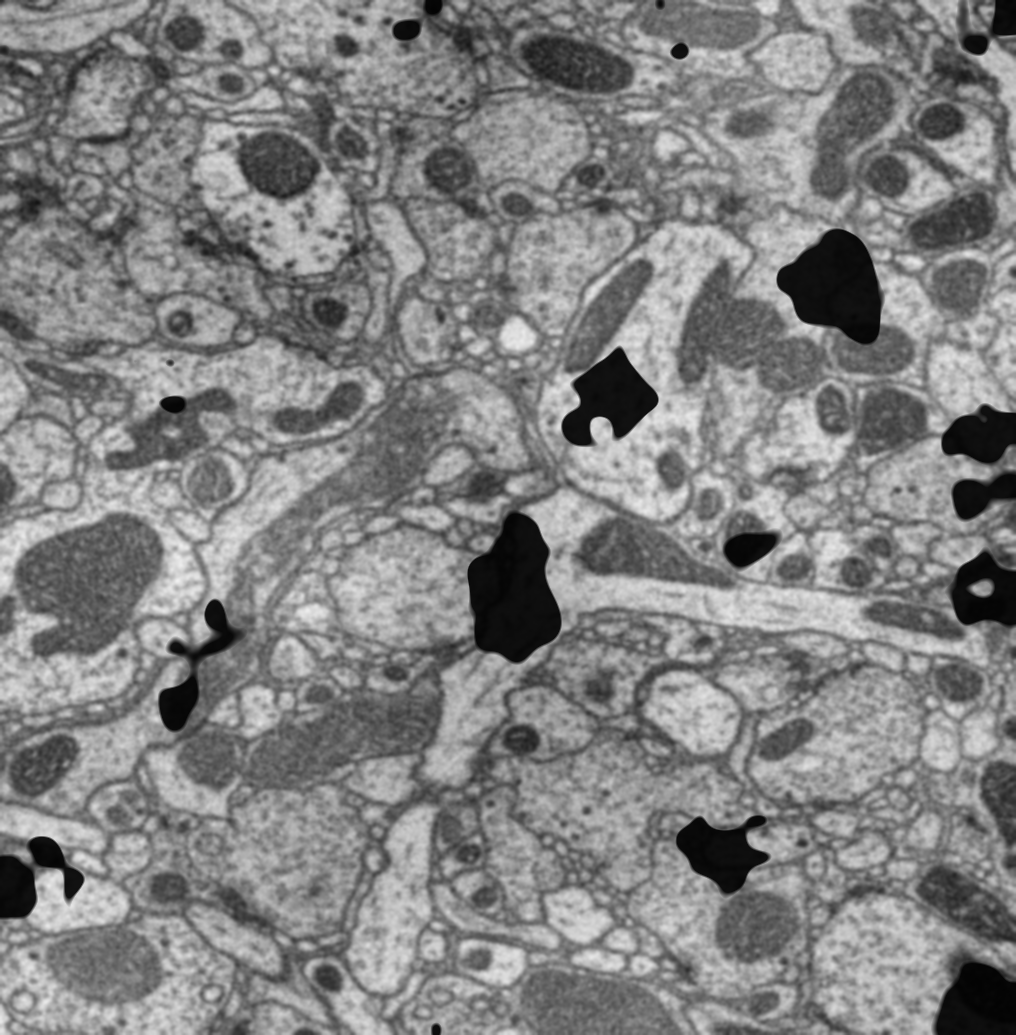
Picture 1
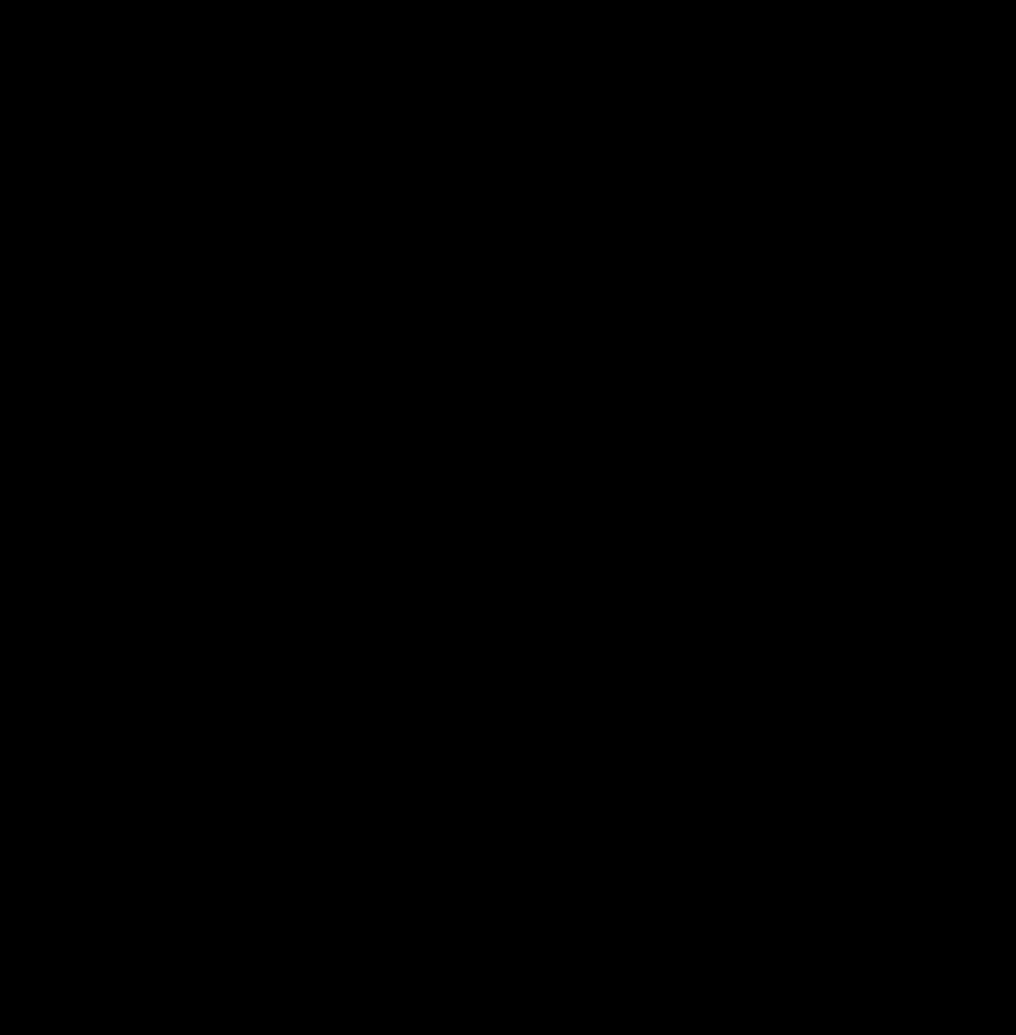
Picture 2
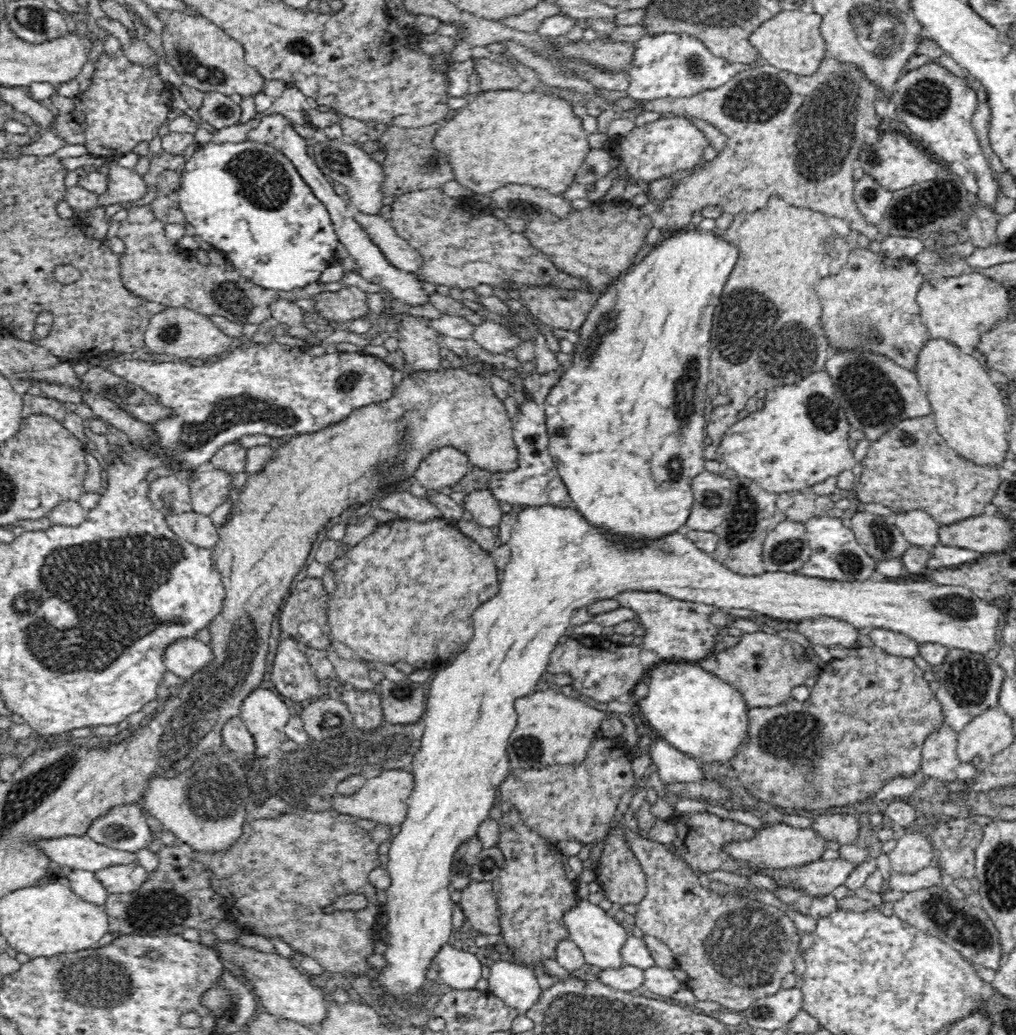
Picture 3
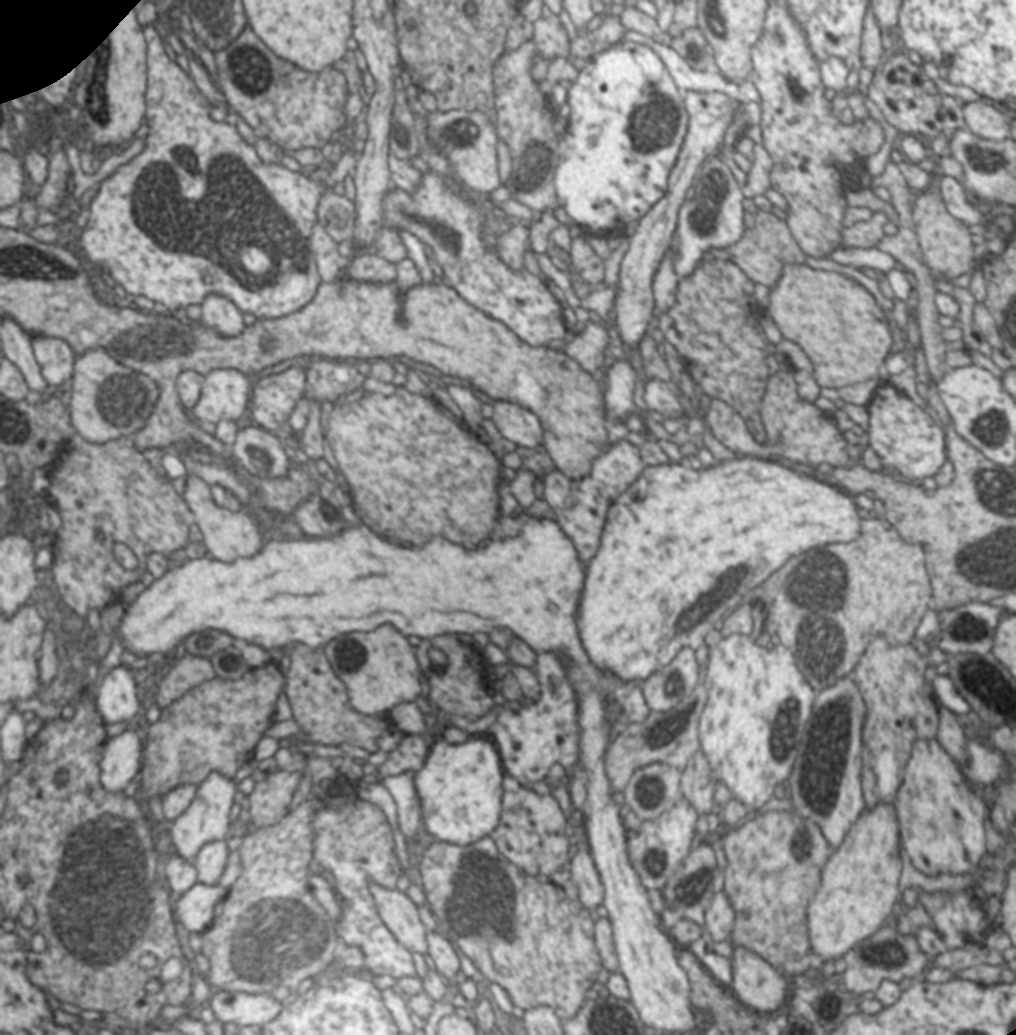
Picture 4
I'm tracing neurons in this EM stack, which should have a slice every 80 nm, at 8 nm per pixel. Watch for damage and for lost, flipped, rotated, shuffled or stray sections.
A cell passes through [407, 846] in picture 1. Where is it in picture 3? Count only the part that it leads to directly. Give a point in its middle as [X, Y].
[558, 566]

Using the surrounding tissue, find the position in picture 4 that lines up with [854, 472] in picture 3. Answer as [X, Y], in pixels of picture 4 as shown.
[749, 808]

